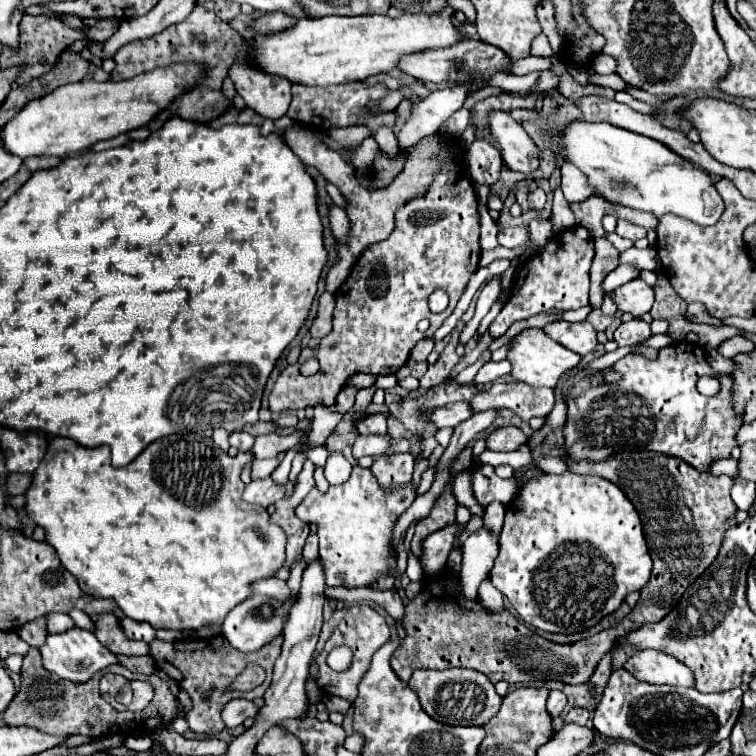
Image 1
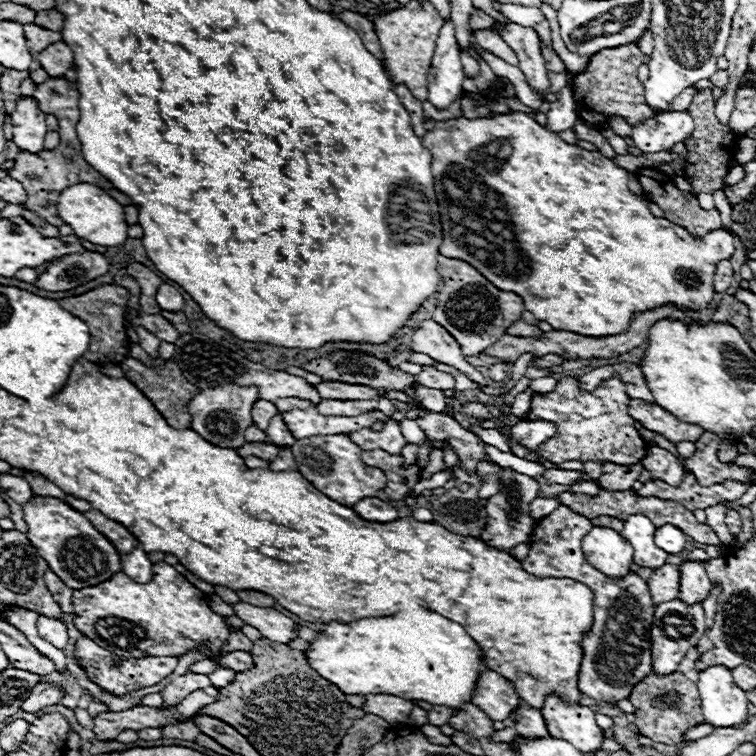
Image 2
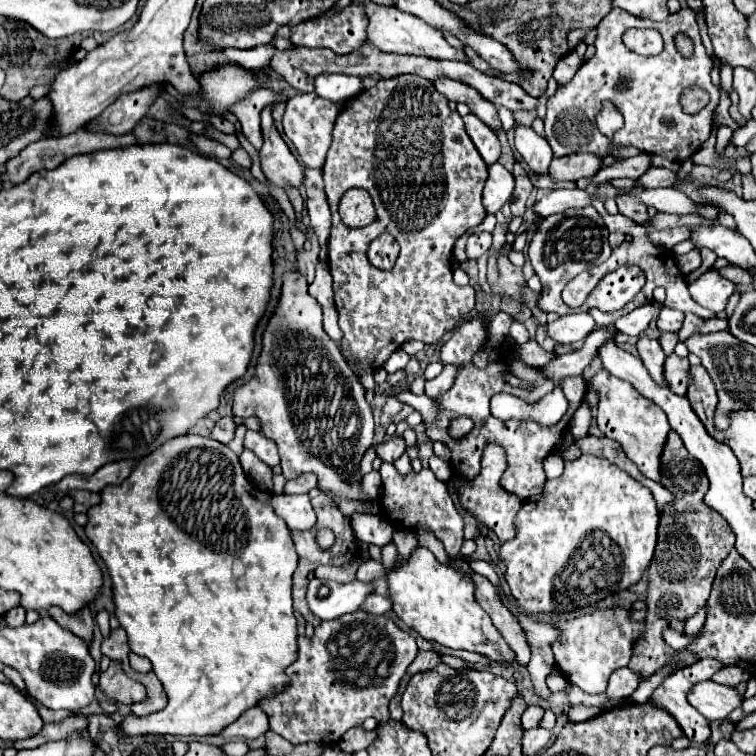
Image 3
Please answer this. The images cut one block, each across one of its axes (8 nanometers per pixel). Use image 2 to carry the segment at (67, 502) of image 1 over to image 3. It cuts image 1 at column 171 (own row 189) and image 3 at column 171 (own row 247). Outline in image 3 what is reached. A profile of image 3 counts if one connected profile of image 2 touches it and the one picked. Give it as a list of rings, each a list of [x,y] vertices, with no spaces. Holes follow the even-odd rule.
[[[186,434],[174,438],[142,458],[130,472],[128,480],[118,486],[104,488],[100,492],[100,504],[92,506],[88,512],[86,536],[96,546],[100,558],[104,560],[110,580],[112,580],[112,602],[114,602],[114,616],[118,618],[120,626],[128,634],[130,650],[138,656],[144,656],[152,662],[156,676],[164,684],[168,706],[160,712],[148,716],[122,716],[118,730],[124,736],[138,736],[138,734],[176,734],[176,736],[206,736],[218,734],[224,726],[232,724],[244,710],[252,708],[260,698],[270,696],[272,692],[280,692],[288,678],[284,676],[284,668],[296,660],[296,618],[292,610],[292,574],[298,566],[298,556],[294,550],[294,540],[290,536],[288,526],[280,516],[276,516],[272,508],[272,494],[260,490],[256,484],[248,480],[244,474],[238,456],[226,446],[216,442],[214,438]]]

